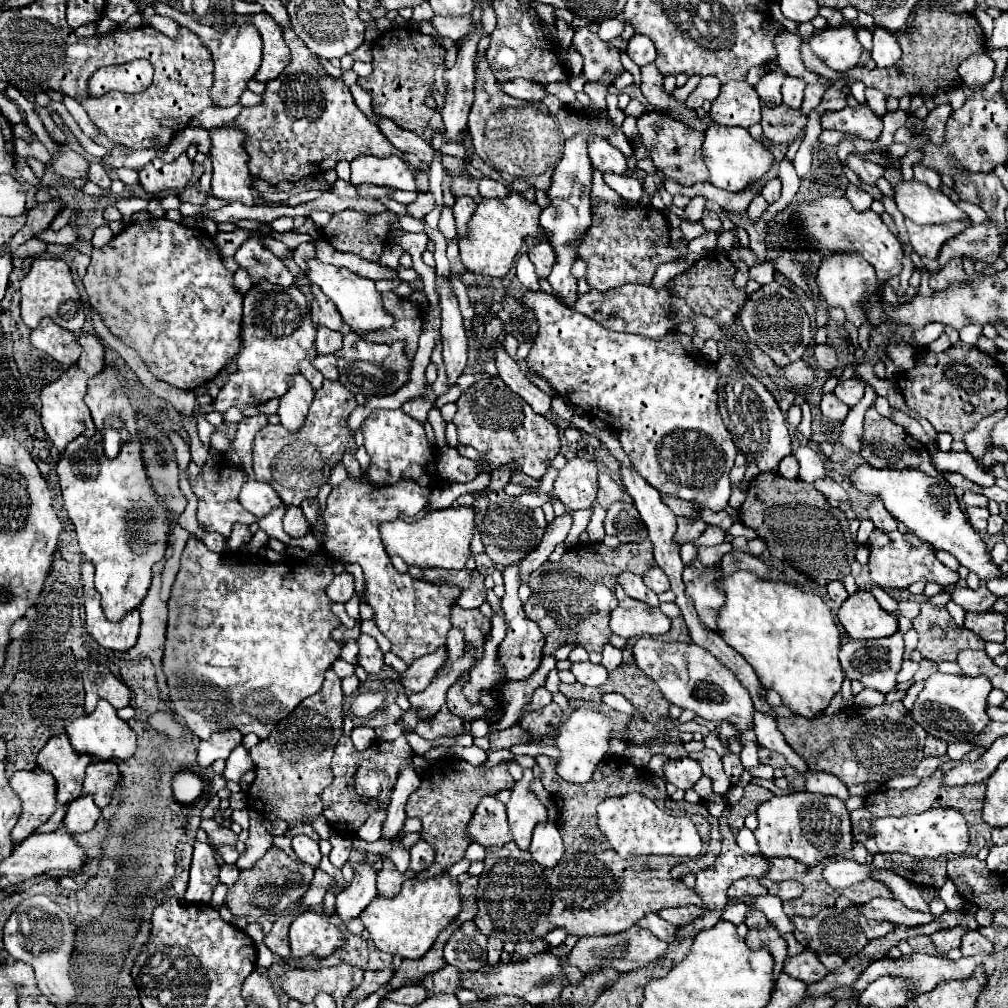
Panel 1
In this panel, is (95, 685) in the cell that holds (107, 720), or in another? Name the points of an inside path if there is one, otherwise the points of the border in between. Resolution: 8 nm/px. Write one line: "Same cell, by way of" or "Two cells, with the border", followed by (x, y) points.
Two cells, with the border (85, 714), (93, 713), (101, 700), (109, 701), (112, 704), (112, 707), (114, 707), (114, 709), (117, 710)

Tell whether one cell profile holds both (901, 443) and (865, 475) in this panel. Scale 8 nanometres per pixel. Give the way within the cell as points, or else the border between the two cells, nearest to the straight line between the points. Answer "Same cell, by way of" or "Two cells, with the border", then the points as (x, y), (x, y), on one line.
Two cells, with the border (865, 462), (869, 463), (872, 467), (876, 467), (876, 469), (894, 468), (902, 470), (912, 468), (924, 471), (924, 473), (931, 477), (941, 476)

